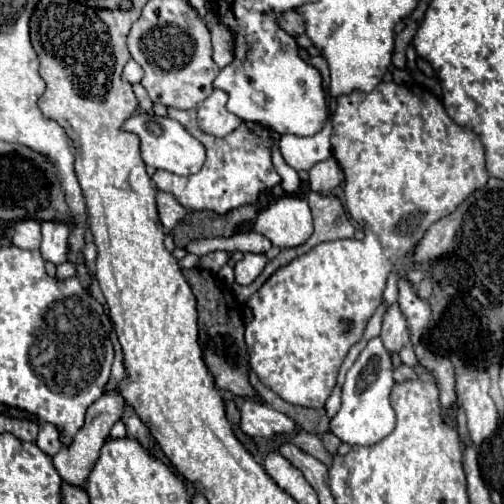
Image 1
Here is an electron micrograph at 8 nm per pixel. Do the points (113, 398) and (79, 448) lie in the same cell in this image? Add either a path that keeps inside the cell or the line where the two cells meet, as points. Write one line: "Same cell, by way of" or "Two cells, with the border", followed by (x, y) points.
Same cell, by way of (111, 418), (96, 424), (90, 443)

